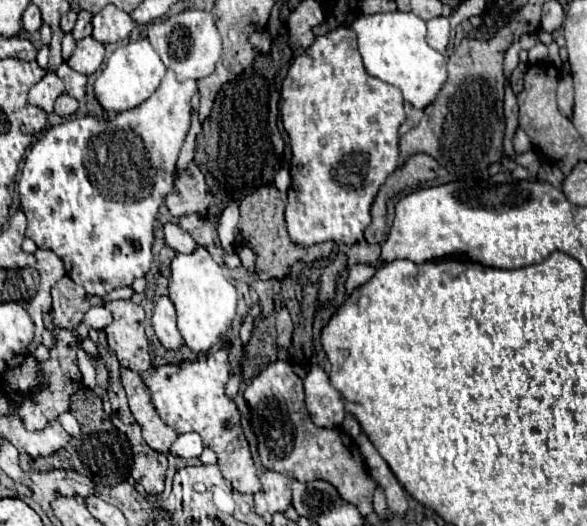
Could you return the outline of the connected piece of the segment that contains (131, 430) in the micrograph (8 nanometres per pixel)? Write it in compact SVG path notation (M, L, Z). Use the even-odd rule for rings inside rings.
M111 416L113 425L127 435L133 452L133 479L137 489L137 499L142 501L147 495L157 495L163 491L163 481L167 473L167 459L145 445L141 437L141 427L137 423L125 425L117 416Z

